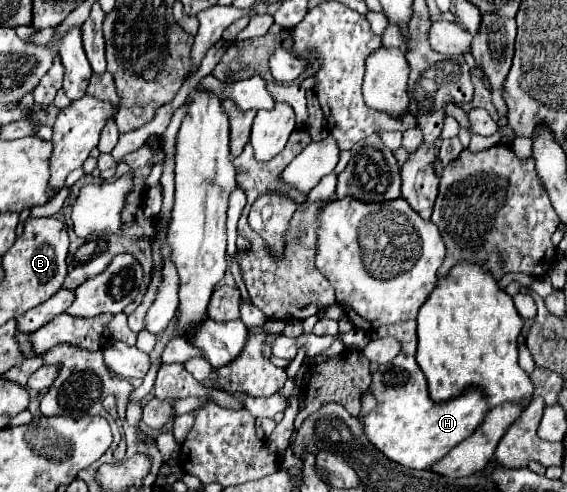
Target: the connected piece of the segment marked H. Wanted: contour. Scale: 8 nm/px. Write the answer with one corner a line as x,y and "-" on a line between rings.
399,353
387,365
379,365
369,391
373,391
377,399
377,409
363,419
367,439
391,461
409,469
429,469
455,445
471,437
489,413
487,397
477,387
467,387
461,395
445,403
431,403
423,371
415,357
405,353

